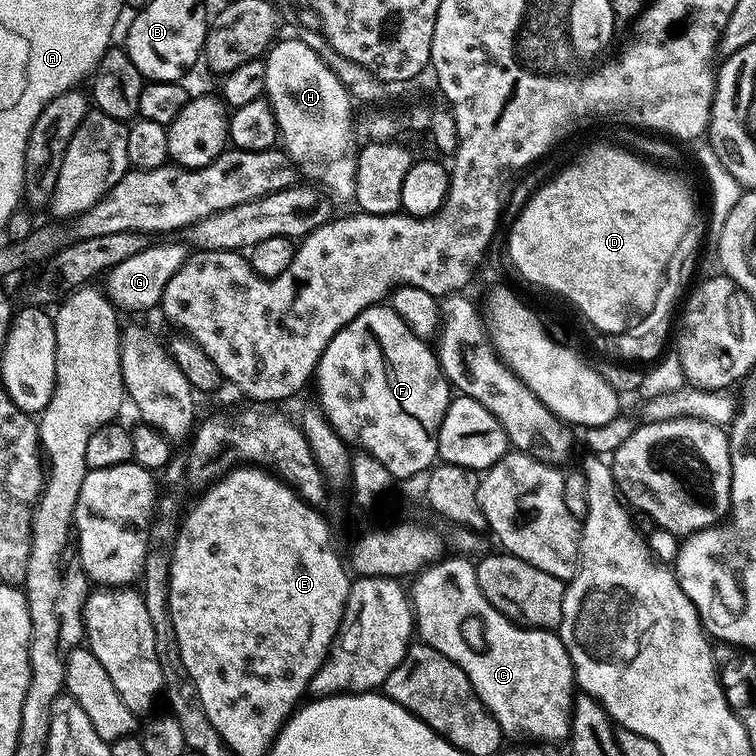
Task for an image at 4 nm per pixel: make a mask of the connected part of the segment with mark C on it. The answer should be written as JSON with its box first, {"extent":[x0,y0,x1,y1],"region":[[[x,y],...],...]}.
{"extent":[410,555,578,746],"region":[[[449,555],[447,558],[440,560],[437,564],[428,565],[411,581],[411,584],[413,584],[412,588],[410,584],[410,603],[414,613],[414,628],[419,639],[423,643],[429,644],[434,650],[446,654],[446,658],[450,658],[450,662],[454,662],[464,671],[466,678],[470,678],[478,698],[488,707],[488,713],[498,722],[501,733],[507,739],[509,736],[512,742],[535,742],[540,746],[553,746],[552,744],[558,743],[559,740],[567,741],[572,735],[572,714],[578,695],[578,685],[574,674],[574,666],[570,662],[570,654],[566,650],[566,646],[560,641],[560,637],[555,631],[543,628],[526,628],[515,624],[512,620],[507,620],[497,608],[490,606],[486,594],[482,594],[482,590],[478,586],[475,563],[471,559],[468,561],[463,560],[460,556],[451,556]]]}

